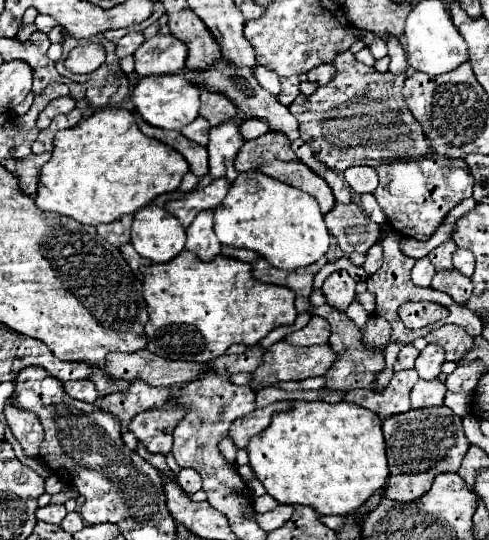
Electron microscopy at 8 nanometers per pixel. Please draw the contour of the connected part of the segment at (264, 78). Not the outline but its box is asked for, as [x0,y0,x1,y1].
[252,64,280,94]

